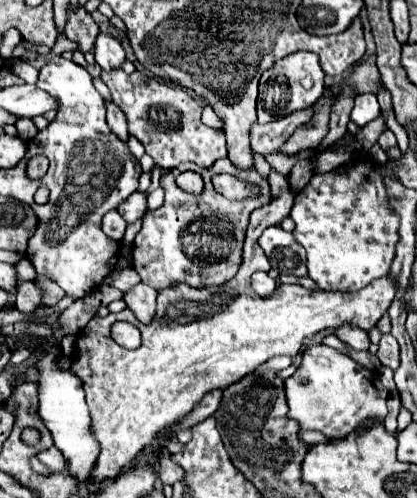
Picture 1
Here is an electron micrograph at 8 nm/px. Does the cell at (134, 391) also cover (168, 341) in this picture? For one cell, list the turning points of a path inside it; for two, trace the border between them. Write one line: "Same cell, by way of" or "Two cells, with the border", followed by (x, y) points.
Same cell, by way of (133, 390), (156, 349)

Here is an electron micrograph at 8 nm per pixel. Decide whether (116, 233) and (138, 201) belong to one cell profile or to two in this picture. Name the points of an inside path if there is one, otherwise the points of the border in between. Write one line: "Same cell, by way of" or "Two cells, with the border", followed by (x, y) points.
Two cells, with the border (117, 210), (121, 214), (121, 217), (123, 217), (124, 222), (128, 224)

